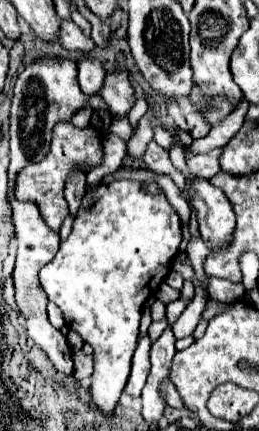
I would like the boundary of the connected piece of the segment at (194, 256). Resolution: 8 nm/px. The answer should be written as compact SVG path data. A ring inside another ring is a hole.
M191 209L190 217L190 235L191 238L187 246L187 254L197 279L201 281L203 289L205 289L205 293L207 293L207 280L205 279L206 273L204 271L204 261L210 253L210 250L199 235L197 218L195 217L195 211L193 211L193 209Z

